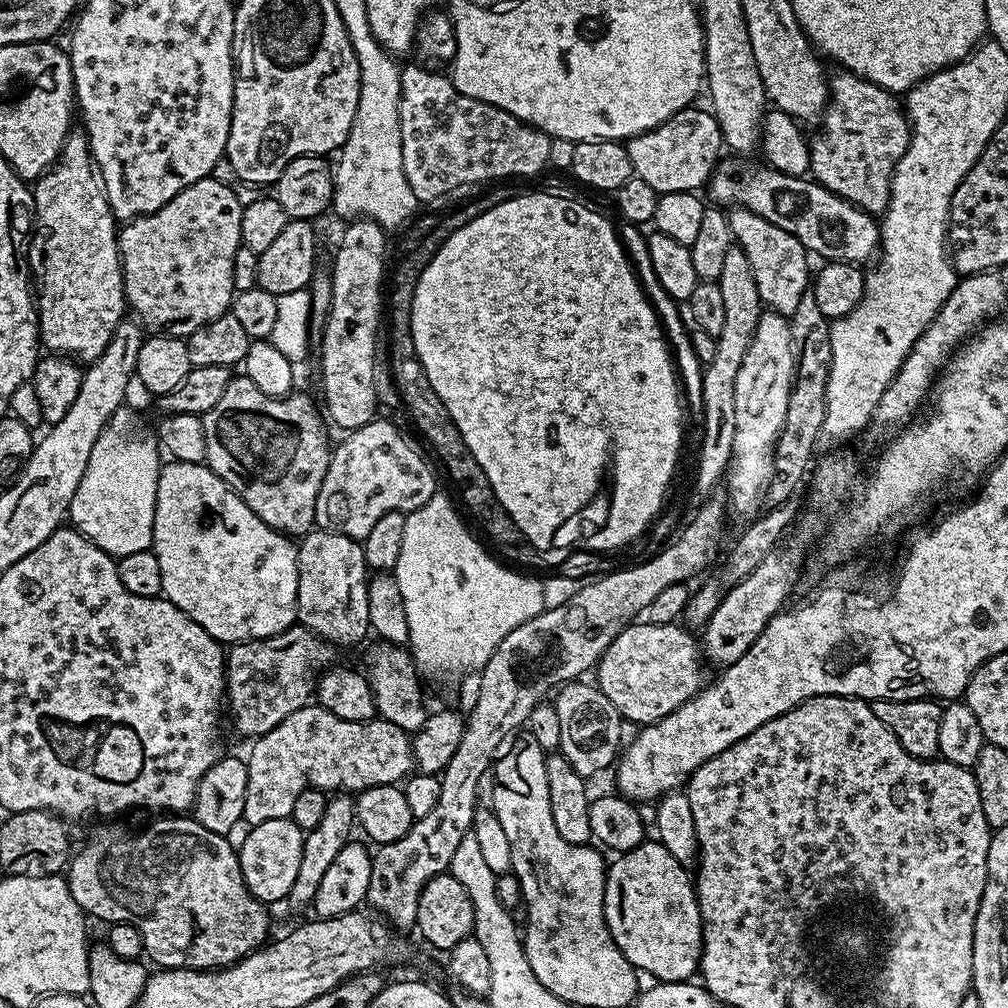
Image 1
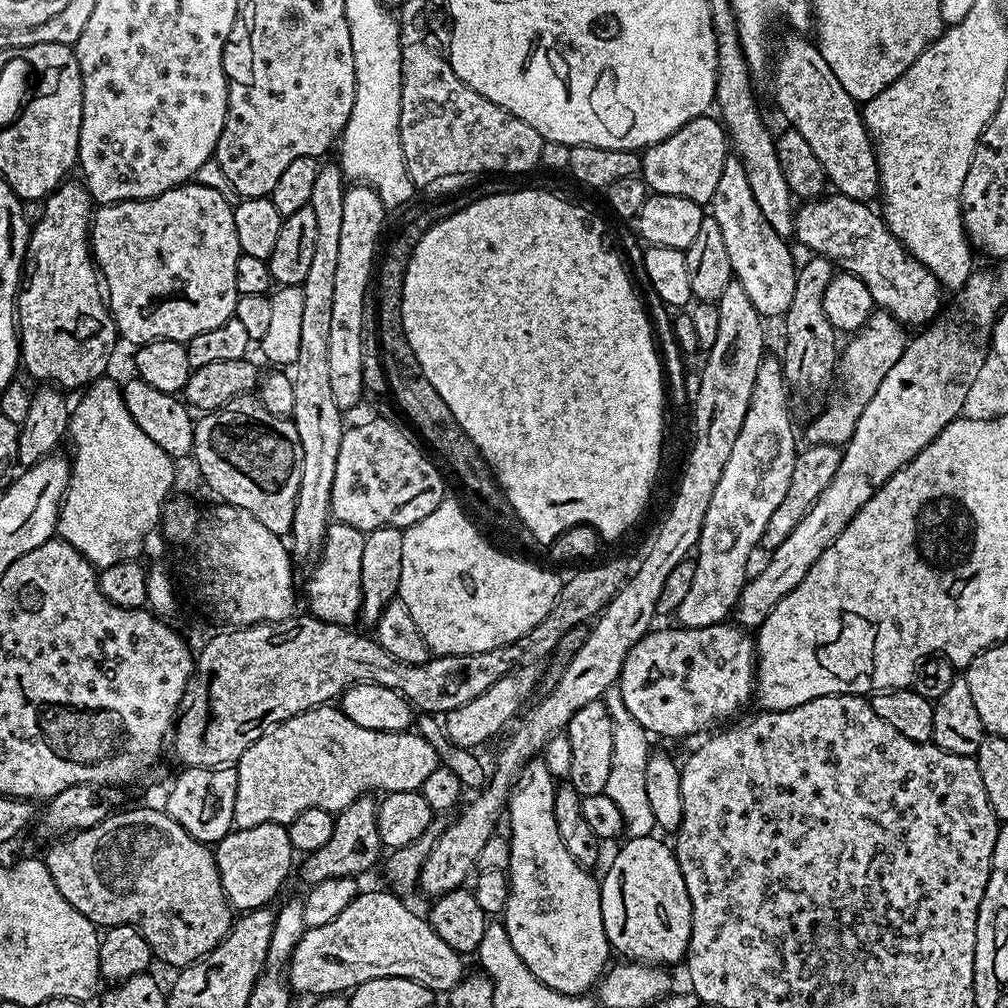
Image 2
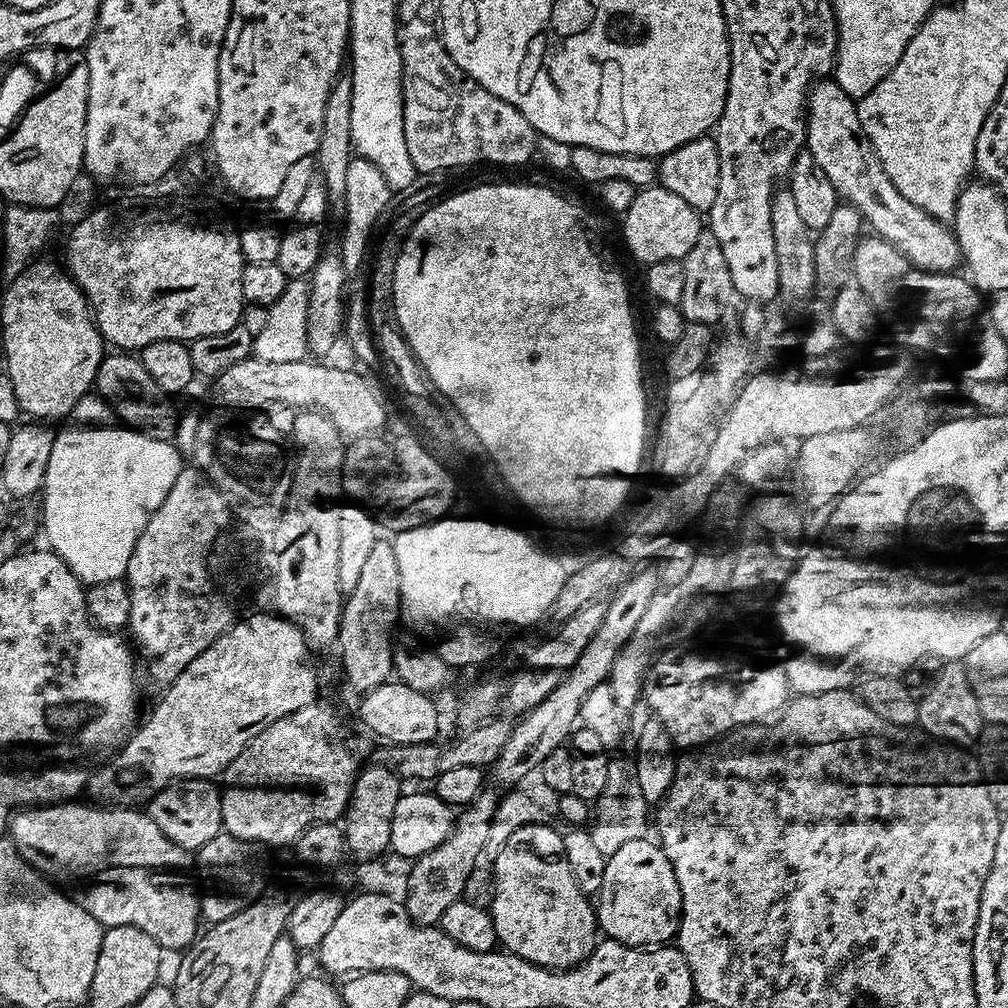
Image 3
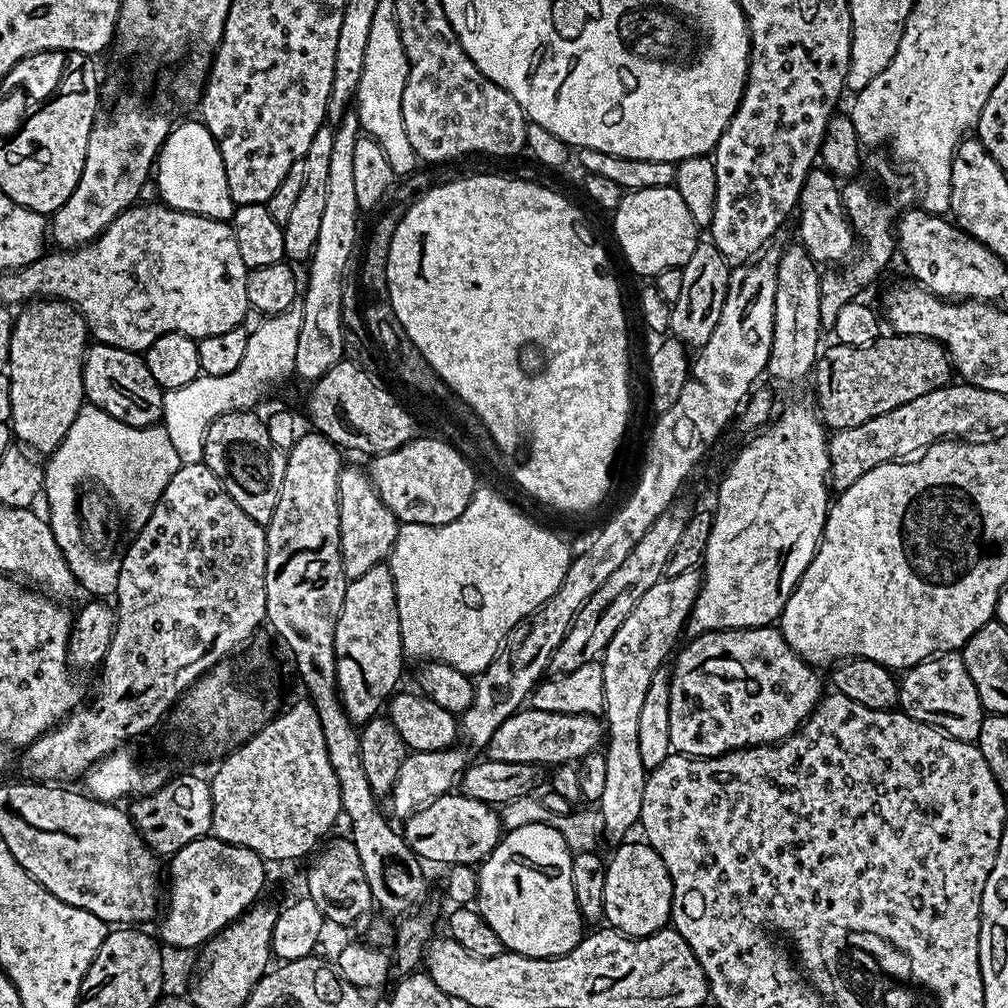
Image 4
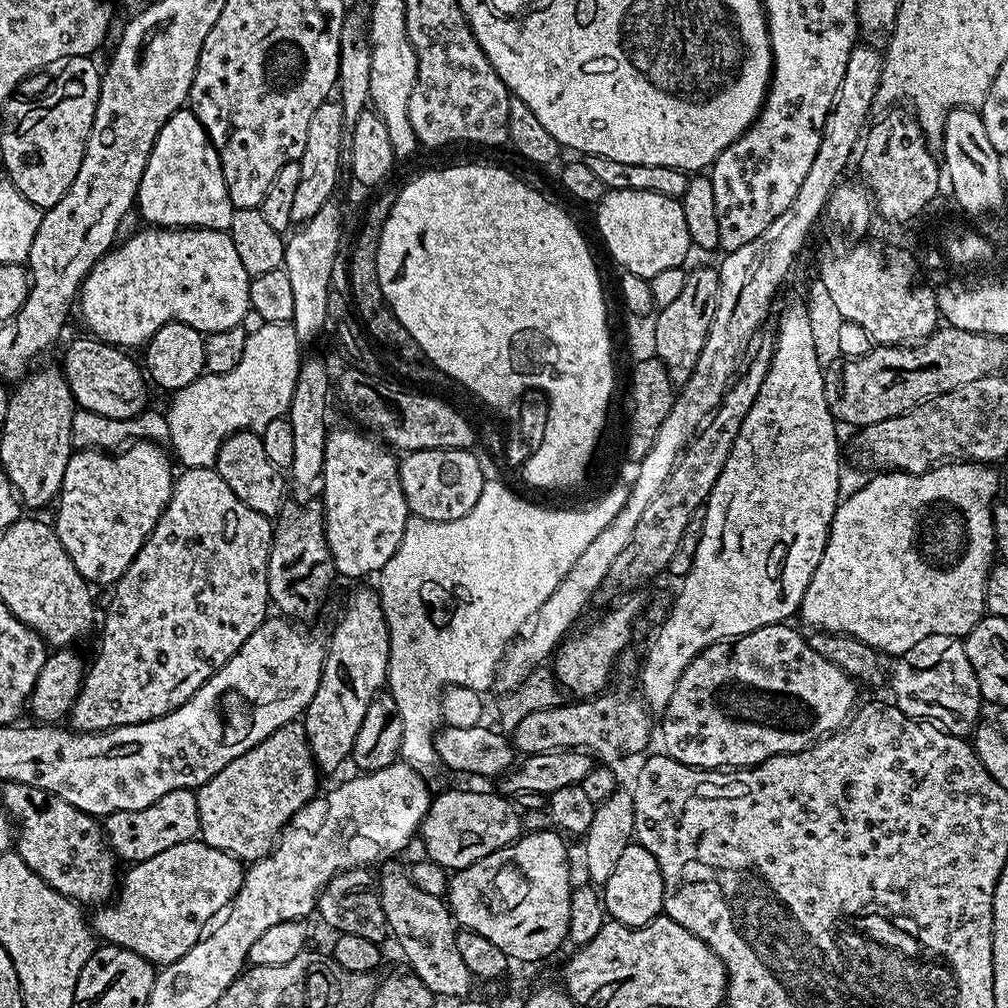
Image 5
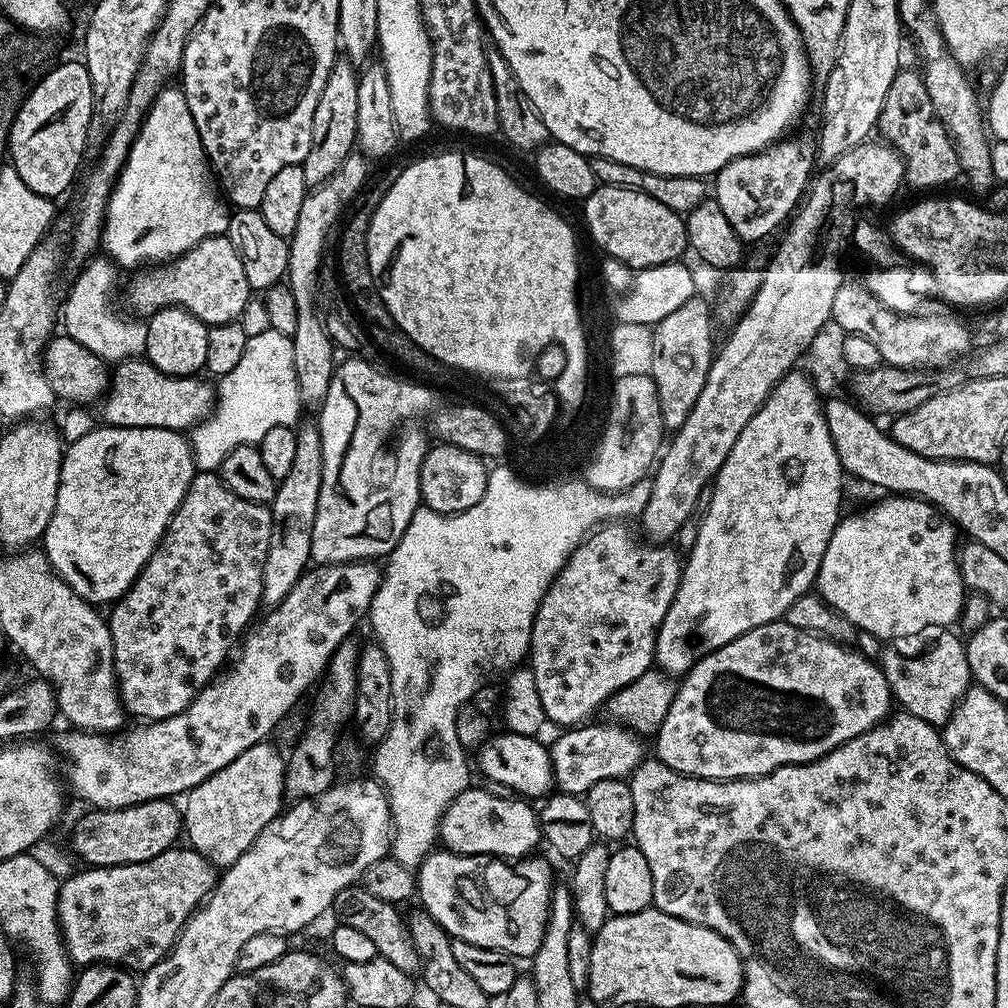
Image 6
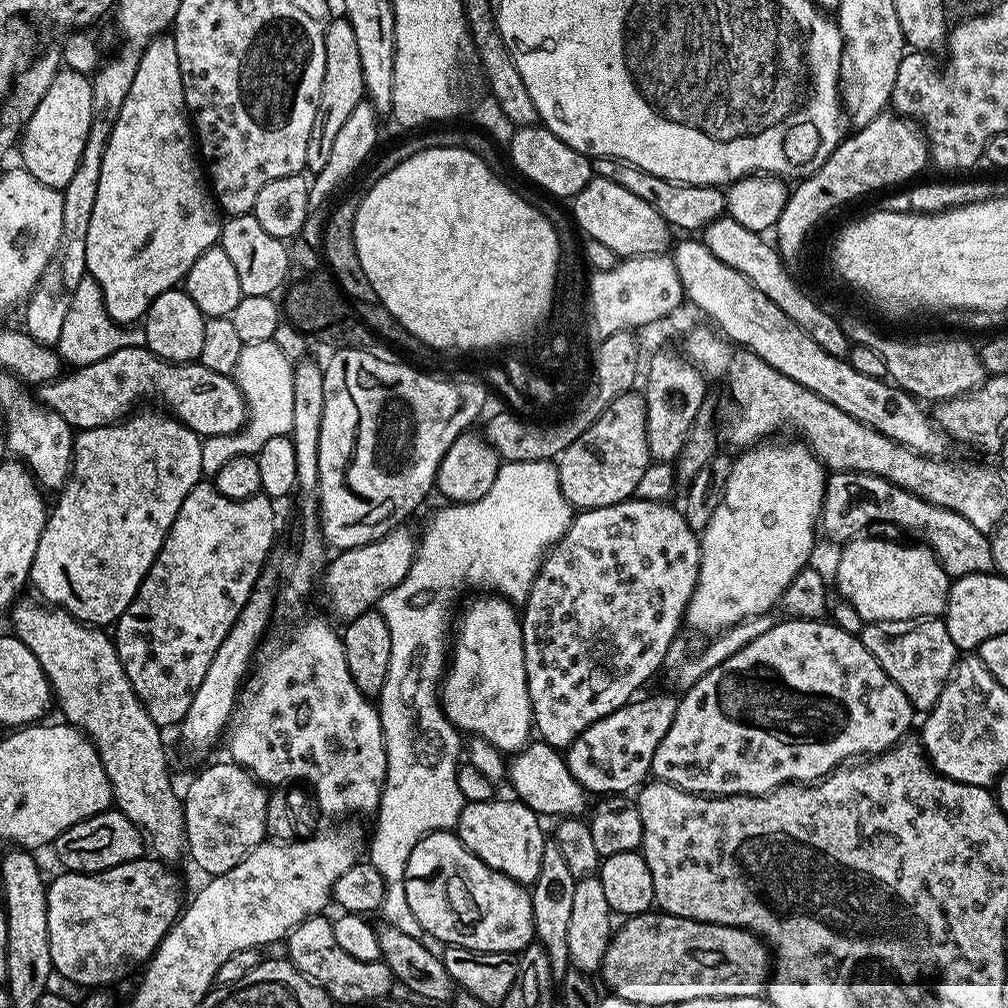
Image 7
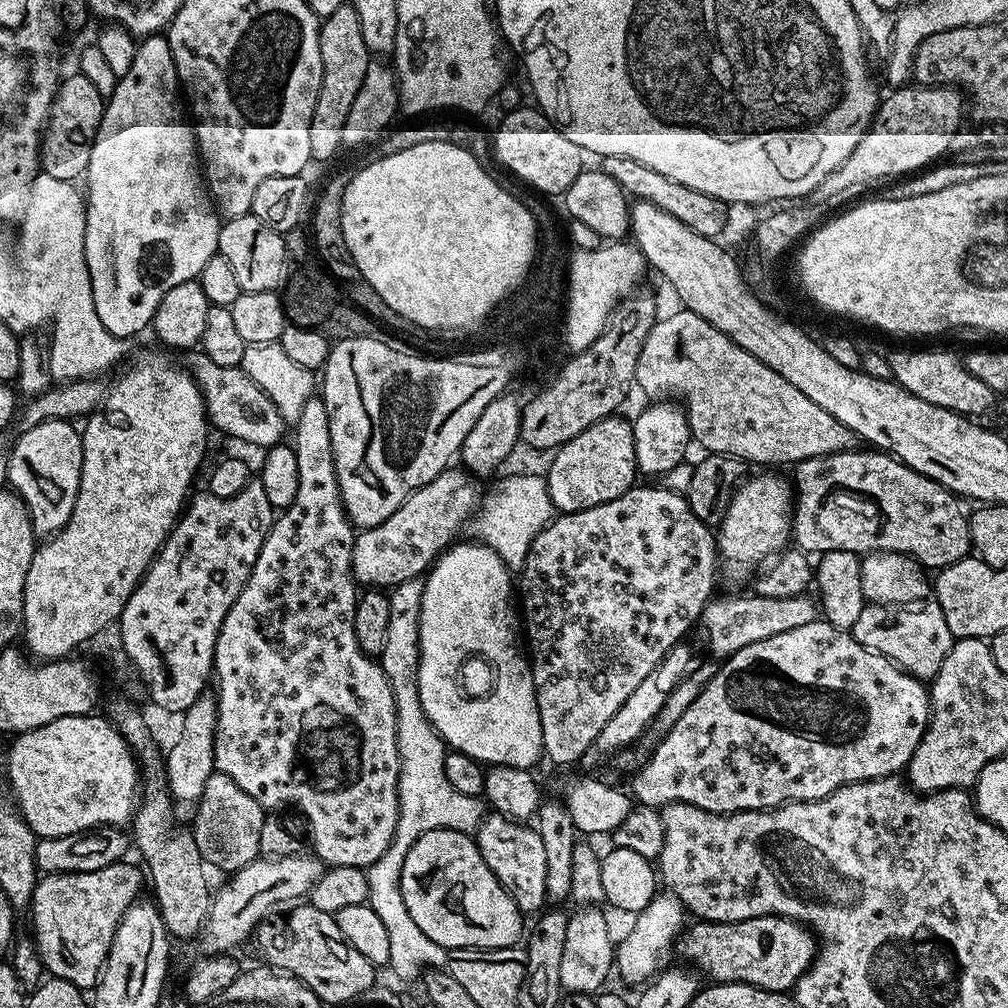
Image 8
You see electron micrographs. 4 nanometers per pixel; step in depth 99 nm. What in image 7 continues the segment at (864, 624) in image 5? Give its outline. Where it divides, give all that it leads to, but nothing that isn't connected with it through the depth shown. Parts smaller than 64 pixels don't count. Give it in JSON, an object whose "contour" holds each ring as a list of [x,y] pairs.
{"contour":[[[853,538],[843,545],[844,548],[840,552],[840,557],[836,560],[836,584],[834,580],[834,588],[844,595],[844,600],[848,604],[852,604],[852,608],[861,616],[864,622],[902,622],[903,620],[922,620],[925,618],[940,618],[945,613],[947,606],[948,589],[950,585],[950,577],[946,574],[946,570],[938,562],[938,558],[932,553],[931,548],[920,542],[911,542],[912,544],[891,544],[888,540],[864,540],[865,538]]]}

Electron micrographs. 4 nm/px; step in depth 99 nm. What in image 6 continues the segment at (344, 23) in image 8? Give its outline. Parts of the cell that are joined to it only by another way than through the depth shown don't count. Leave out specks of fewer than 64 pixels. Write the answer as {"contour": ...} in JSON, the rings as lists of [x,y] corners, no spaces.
{"contour":[[[337,58],[326,78],[326,86],[322,86],[322,94],[318,94],[318,106],[314,106],[314,126],[310,126],[310,154],[306,154],[302,164],[302,175],[306,178],[306,186],[309,190],[326,182],[326,178],[330,178],[334,170],[338,170],[338,166],[346,160],[357,145],[359,80],[357,65],[350,63],[347,58]]]}

